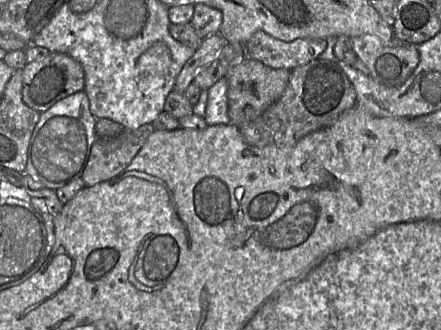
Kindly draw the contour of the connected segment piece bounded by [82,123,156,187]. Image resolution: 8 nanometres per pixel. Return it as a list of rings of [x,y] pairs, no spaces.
[[[152,123],[124,130],[118,136],[94,142],[82,179],[87,187],[122,173],[155,131]]]

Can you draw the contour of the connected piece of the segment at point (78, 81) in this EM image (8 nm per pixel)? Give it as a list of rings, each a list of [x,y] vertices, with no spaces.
[[[50,53],[47,57],[27,63],[22,69],[22,98],[30,108],[43,113],[58,101],[84,90],[85,73],[81,64],[71,56],[62,53]]]

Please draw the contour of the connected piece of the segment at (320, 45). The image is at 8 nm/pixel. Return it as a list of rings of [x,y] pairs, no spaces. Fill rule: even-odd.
[[[264,31],[255,32],[245,44],[247,57],[289,71],[317,59],[326,47],[326,39],[299,38],[286,42]]]

